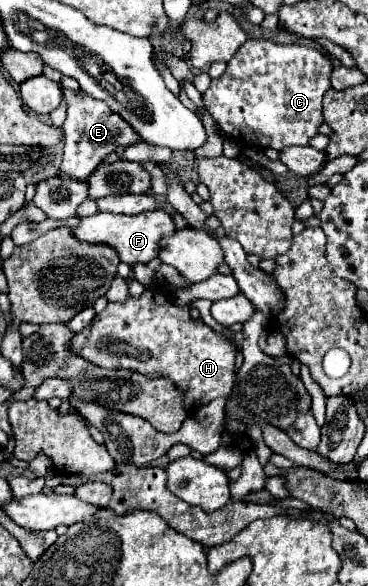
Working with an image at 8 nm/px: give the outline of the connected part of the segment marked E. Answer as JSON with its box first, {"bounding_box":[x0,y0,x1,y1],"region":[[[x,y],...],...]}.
{"bounding_box":[58,88,140,182],"region":[[[62,88],[62,94],[64,94],[64,100],[68,104],[68,118],[62,126],[66,146],[64,146],[62,164],[58,168],[60,170],[58,176],[86,182],[86,178],[92,174],[92,170],[108,154],[112,154],[116,150],[116,146],[130,146],[136,140],[140,140],[140,136],[118,114],[110,112],[102,100],[96,100],[84,92],[70,90],[70,88]]]}

